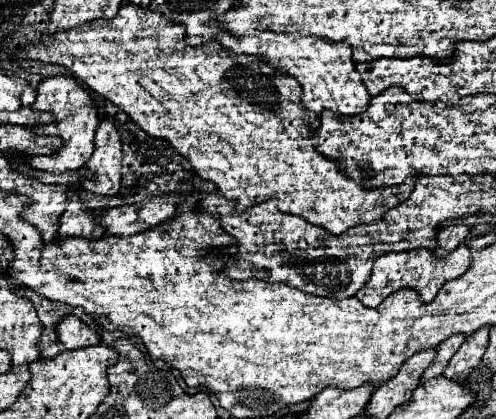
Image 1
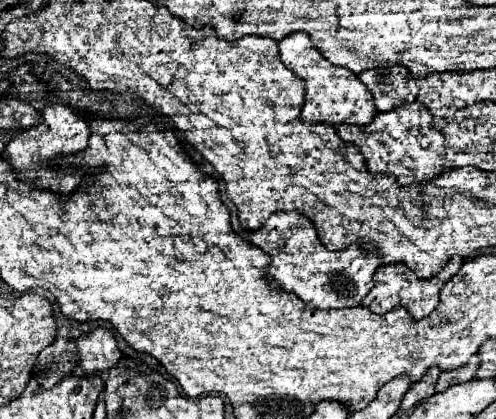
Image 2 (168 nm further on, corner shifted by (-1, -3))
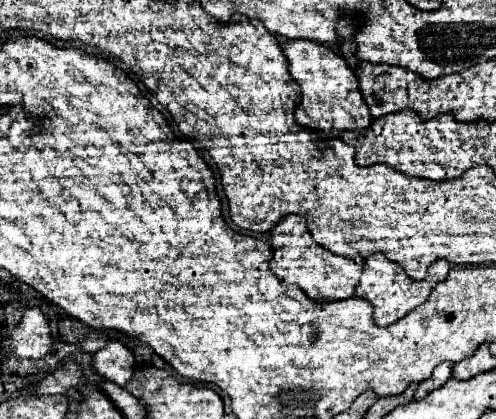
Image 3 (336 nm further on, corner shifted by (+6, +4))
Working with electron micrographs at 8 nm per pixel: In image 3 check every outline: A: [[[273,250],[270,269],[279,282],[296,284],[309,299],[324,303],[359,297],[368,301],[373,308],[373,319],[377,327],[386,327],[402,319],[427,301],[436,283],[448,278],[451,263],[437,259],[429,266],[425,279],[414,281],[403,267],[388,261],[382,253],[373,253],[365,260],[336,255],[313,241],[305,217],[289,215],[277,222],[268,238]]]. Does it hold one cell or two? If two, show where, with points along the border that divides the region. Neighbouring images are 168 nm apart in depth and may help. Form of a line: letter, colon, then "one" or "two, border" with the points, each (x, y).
A: two, border (364, 260), (353, 292), (354, 296)

